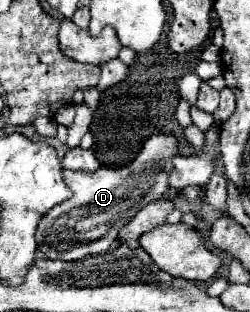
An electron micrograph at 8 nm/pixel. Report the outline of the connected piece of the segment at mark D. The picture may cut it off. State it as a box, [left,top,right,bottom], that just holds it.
[36,133,178,261]

